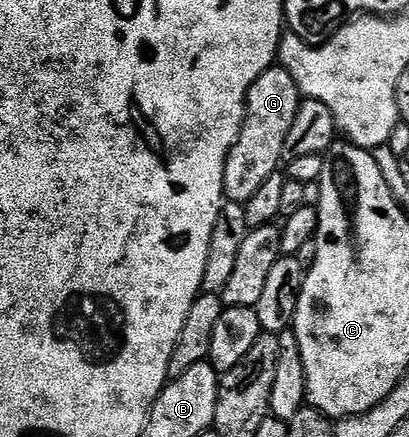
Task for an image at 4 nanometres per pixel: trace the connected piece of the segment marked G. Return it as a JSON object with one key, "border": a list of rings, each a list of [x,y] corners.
{"border":[[[273,66],[253,82],[247,95],[247,117],[243,120],[243,129],[225,162],[223,195],[230,203],[246,204],[257,190],[261,190],[265,178],[280,171],[284,163],[285,138],[289,138],[300,103],[299,88],[284,68]]]}

